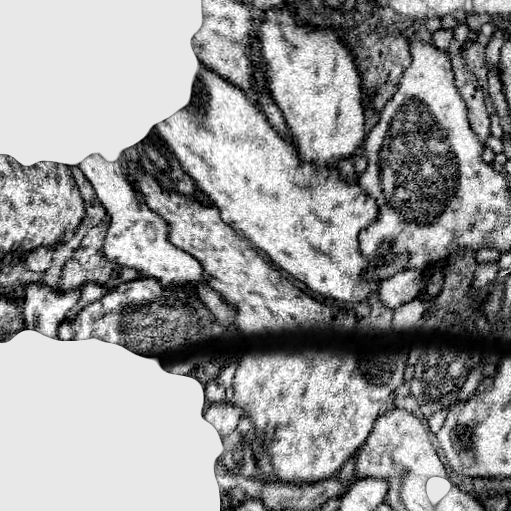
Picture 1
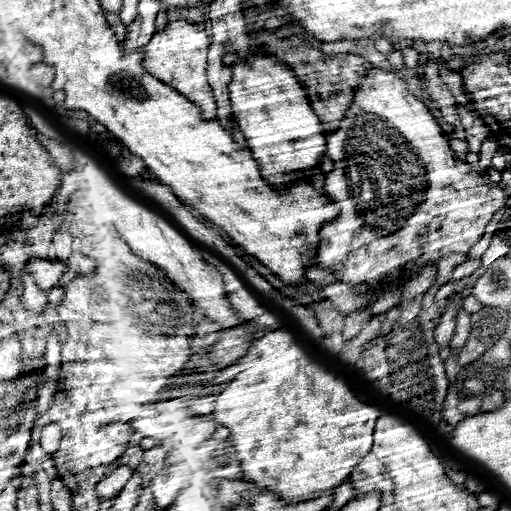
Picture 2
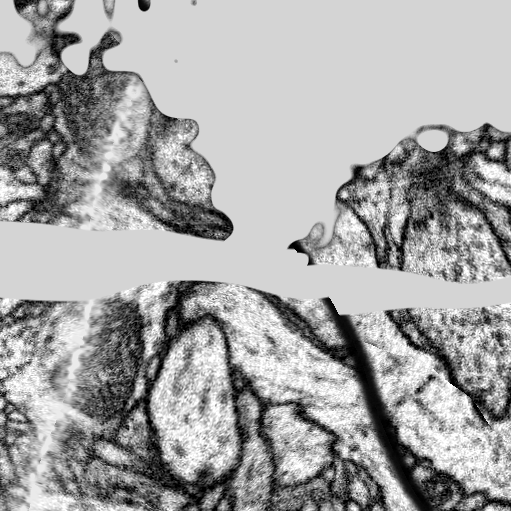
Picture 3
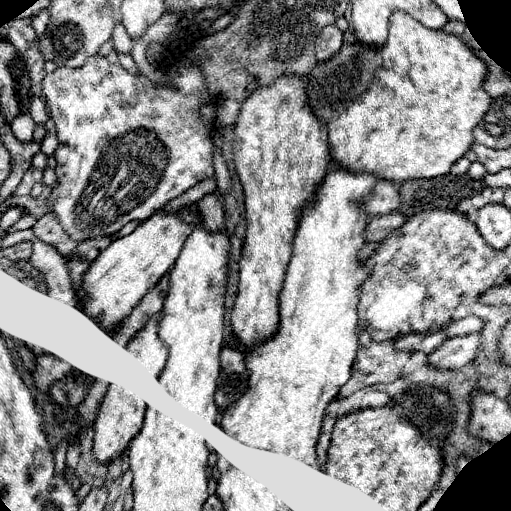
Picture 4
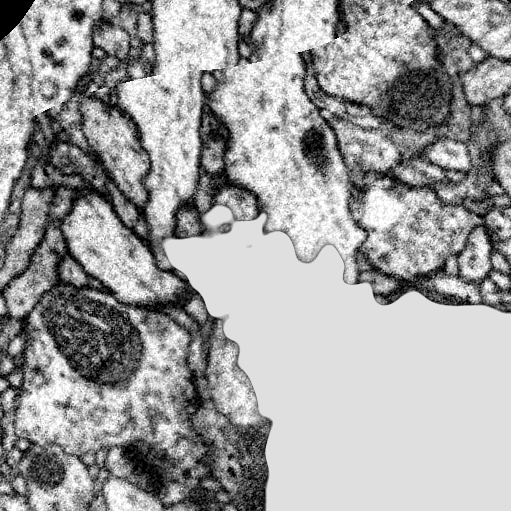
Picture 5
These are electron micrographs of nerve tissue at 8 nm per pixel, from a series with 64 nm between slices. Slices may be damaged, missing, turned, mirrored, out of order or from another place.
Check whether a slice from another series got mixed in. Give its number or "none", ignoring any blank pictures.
none

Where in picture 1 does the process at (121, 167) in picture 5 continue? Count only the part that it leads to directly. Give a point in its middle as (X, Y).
(209, 26)

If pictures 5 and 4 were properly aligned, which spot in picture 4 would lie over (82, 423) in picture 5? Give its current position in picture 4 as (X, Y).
(106, 88)

